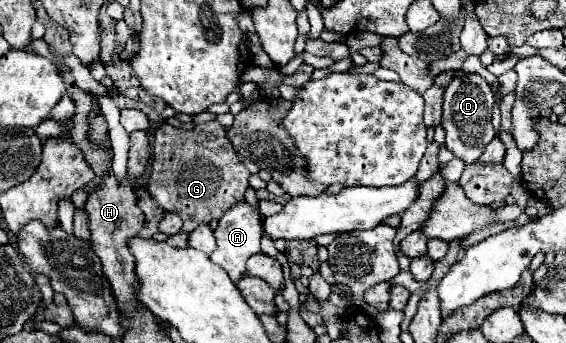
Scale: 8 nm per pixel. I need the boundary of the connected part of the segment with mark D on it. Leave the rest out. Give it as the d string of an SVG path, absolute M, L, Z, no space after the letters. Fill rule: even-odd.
M465 71L463 75L457 75L445 89L443 97L443 129L447 131L445 147L459 159L463 159L467 165L475 163L485 145L495 137L491 127L491 109L493 109L493 91L487 79L483 79L479 73Z

